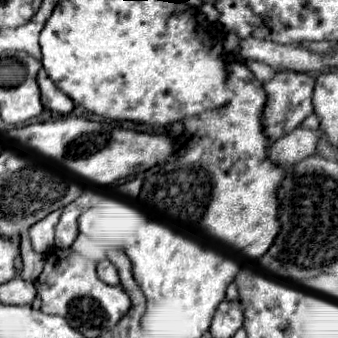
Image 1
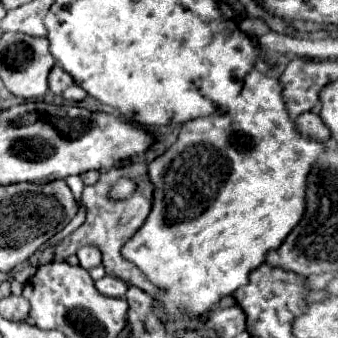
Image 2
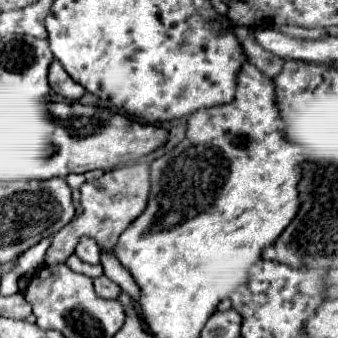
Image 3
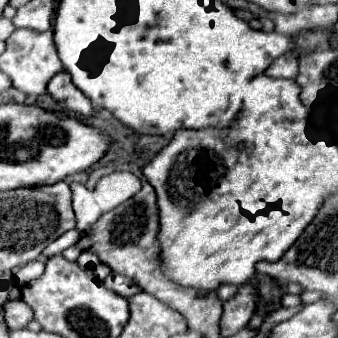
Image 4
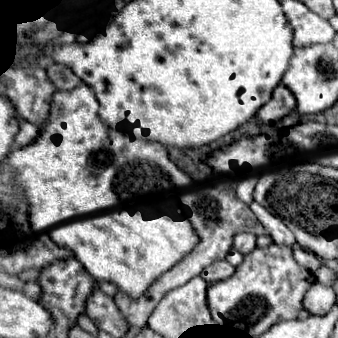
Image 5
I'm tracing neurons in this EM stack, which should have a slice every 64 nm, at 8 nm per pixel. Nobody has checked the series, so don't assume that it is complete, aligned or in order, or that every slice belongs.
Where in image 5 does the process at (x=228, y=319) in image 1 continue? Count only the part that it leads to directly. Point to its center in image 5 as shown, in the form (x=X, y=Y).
(x=101, y=309)

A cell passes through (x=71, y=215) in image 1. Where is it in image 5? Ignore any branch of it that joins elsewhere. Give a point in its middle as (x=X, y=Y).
(x=215, y=217)

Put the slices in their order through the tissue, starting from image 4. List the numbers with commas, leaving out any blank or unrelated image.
4, 5, 2, 3, 1

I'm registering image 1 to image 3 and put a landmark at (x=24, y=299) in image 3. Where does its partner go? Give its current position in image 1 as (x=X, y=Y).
(x=31, y=284)

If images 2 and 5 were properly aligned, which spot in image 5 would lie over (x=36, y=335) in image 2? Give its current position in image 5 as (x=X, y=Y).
(x=298, y=326)

